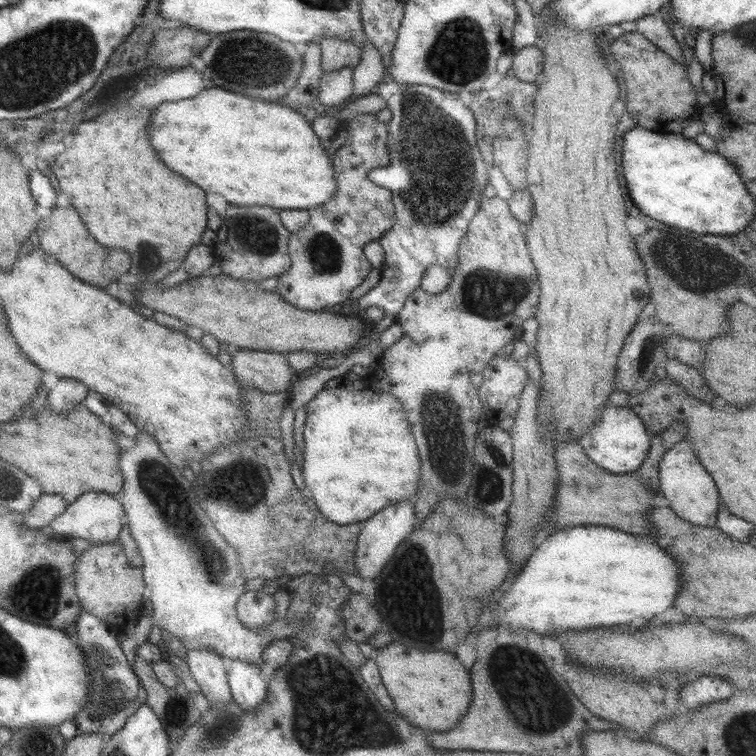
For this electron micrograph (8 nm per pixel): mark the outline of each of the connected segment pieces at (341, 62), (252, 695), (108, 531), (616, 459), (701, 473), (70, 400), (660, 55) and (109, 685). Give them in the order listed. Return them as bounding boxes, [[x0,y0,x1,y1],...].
[[320,38,360,73],[227,660,268,710],[48,491,124,544],[575,404,650,474],[658,439,720,527],[46,378,88,412],[609,30,699,130],[57,610,146,742]]

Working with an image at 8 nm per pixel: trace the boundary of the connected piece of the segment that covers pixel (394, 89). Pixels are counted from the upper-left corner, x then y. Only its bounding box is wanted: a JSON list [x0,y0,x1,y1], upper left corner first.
[357,71,489,316]

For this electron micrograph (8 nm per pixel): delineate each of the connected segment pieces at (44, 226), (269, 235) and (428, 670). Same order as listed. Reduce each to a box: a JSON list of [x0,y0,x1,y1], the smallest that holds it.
[[36,206,132,288],[215,205,290,281],[372,641,471,732]]

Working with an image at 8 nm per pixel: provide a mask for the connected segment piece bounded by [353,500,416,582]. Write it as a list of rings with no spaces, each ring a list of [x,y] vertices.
[[[404,500],[386,506],[377,514],[363,521],[356,538],[355,555],[353,555],[353,565],[357,570],[357,577],[360,577],[364,582],[371,582],[371,580],[379,582],[378,577],[381,569],[392,558],[397,545],[415,529],[415,523],[416,518],[412,500]]]

